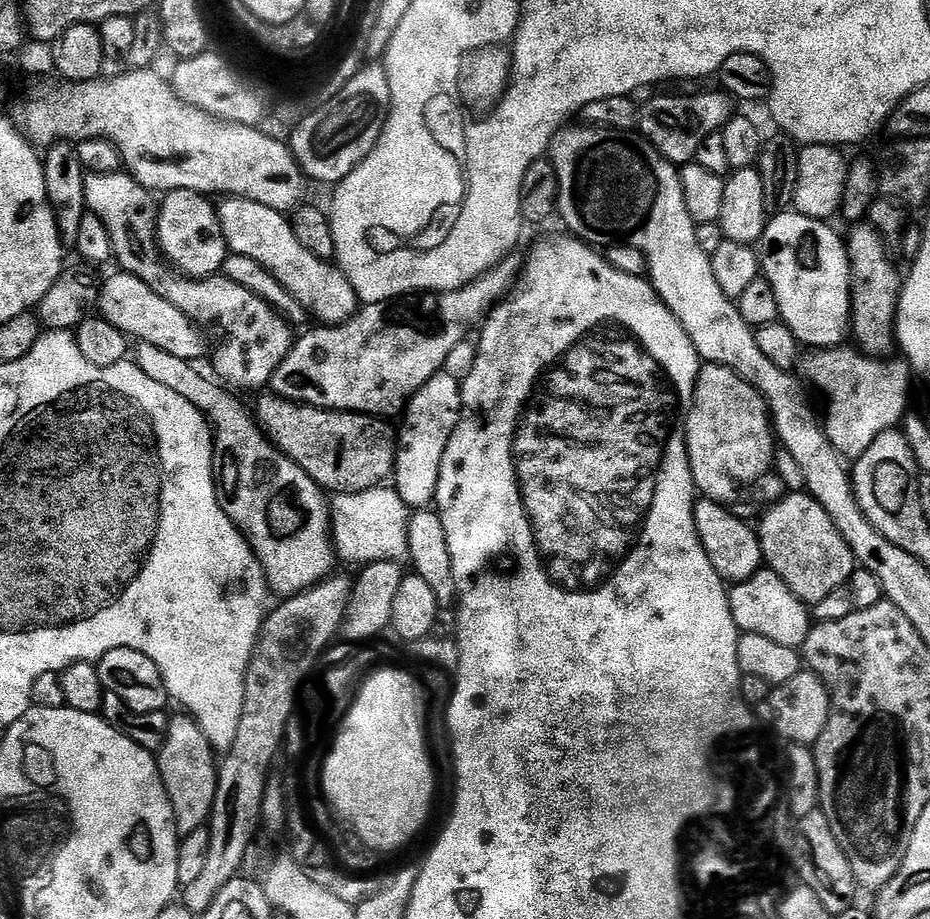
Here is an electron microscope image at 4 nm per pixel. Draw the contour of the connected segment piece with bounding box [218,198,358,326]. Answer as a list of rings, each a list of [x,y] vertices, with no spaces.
[[[224,198],[219,201],[218,211],[222,222],[222,234],[226,234],[228,251],[234,256],[254,258],[262,265],[284,289],[290,293],[305,313],[310,314],[324,326],[337,326],[347,323],[358,311],[358,301],[354,286],[350,286],[344,273],[335,263],[318,258],[298,242],[292,229],[291,219],[270,206],[258,202]]]

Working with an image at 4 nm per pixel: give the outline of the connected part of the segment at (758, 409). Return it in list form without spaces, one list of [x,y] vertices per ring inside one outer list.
[[[705,363],[698,374],[694,398],[687,412],[688,425],[682,432],[682,438],[688,444],[690,470],[694,474],[696,491],[703,499],[731,506],[748,491],[751,484],[758,482],[758,478],[762,478],[773,467],[772,455],[776,448],[778,452],[778,440],[774,435],[768,404],[758,389],[746,383],[734,370],[721,364]]]

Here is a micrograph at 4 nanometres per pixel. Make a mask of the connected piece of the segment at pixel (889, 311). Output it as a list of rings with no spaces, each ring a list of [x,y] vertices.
[[[860,222],[849,236],[846,236],[848,261],[852,271],[852,315],[850,336],[856,339],[863,355],[868,358],[884,358],[894,348],[896,338],[896,308],[900,304],[902,272],[892,265],[888,257],[886,241],[875,228]]]

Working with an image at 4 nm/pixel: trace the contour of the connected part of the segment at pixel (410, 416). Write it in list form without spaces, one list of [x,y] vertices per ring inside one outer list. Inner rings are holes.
[[[442,370],[412,396],[402,413],[404,425],[398,428],[394,487],[410,510],[428,510],[433,507],[442,454],[446,454],[446,446],[450,446],[450,438],[460,421],[461,387],[461,381],[450,378],[450,374]]]

